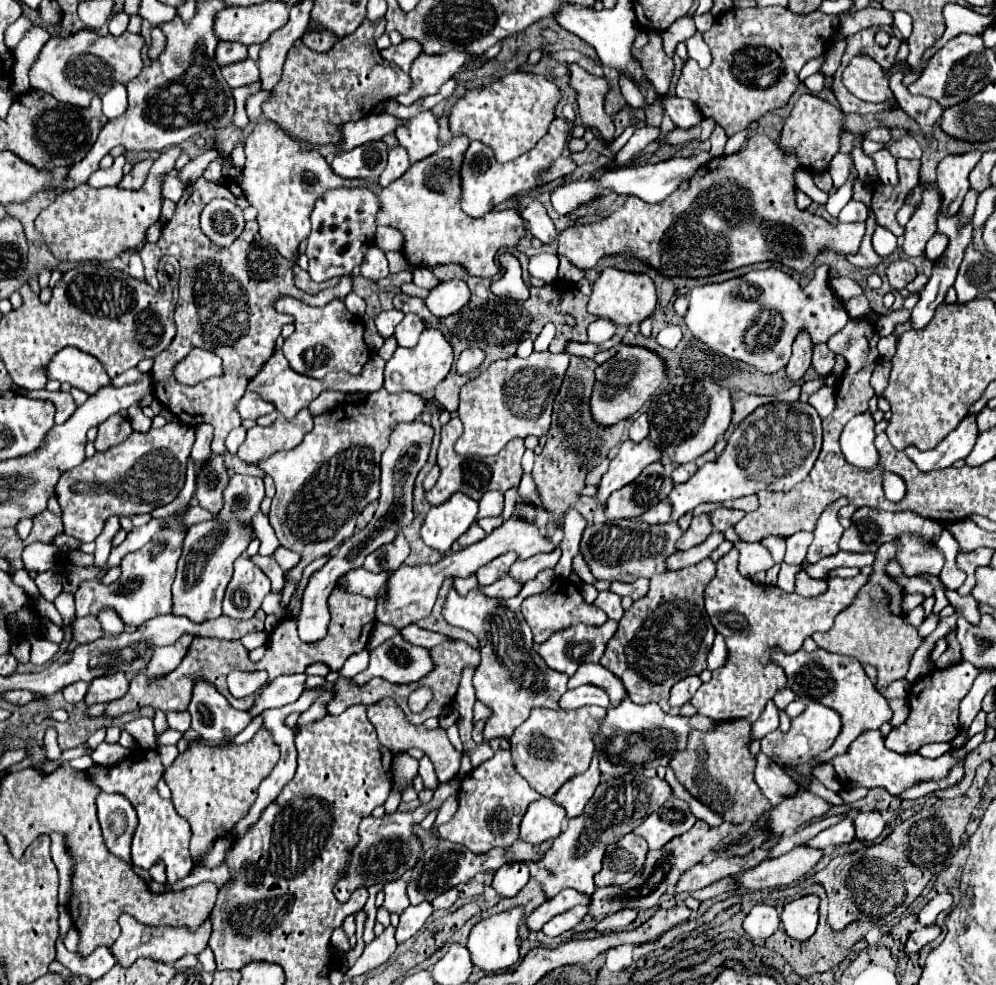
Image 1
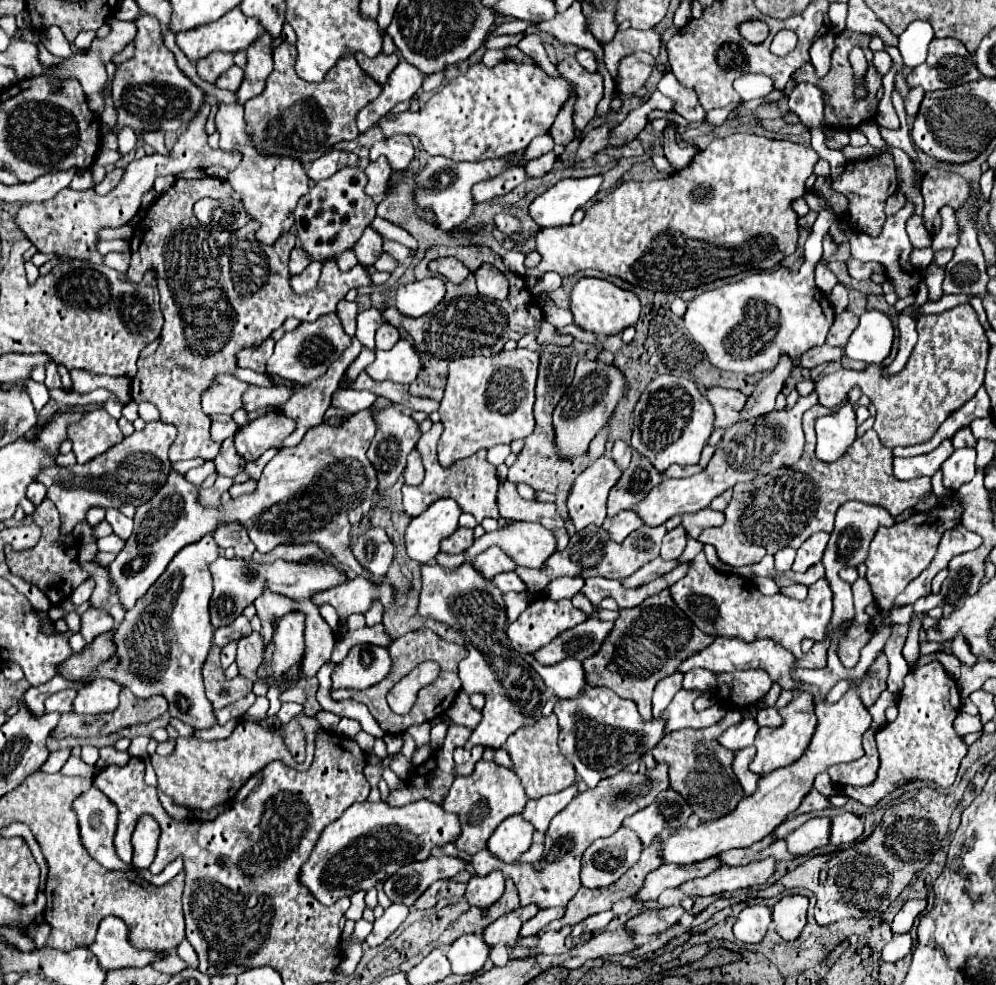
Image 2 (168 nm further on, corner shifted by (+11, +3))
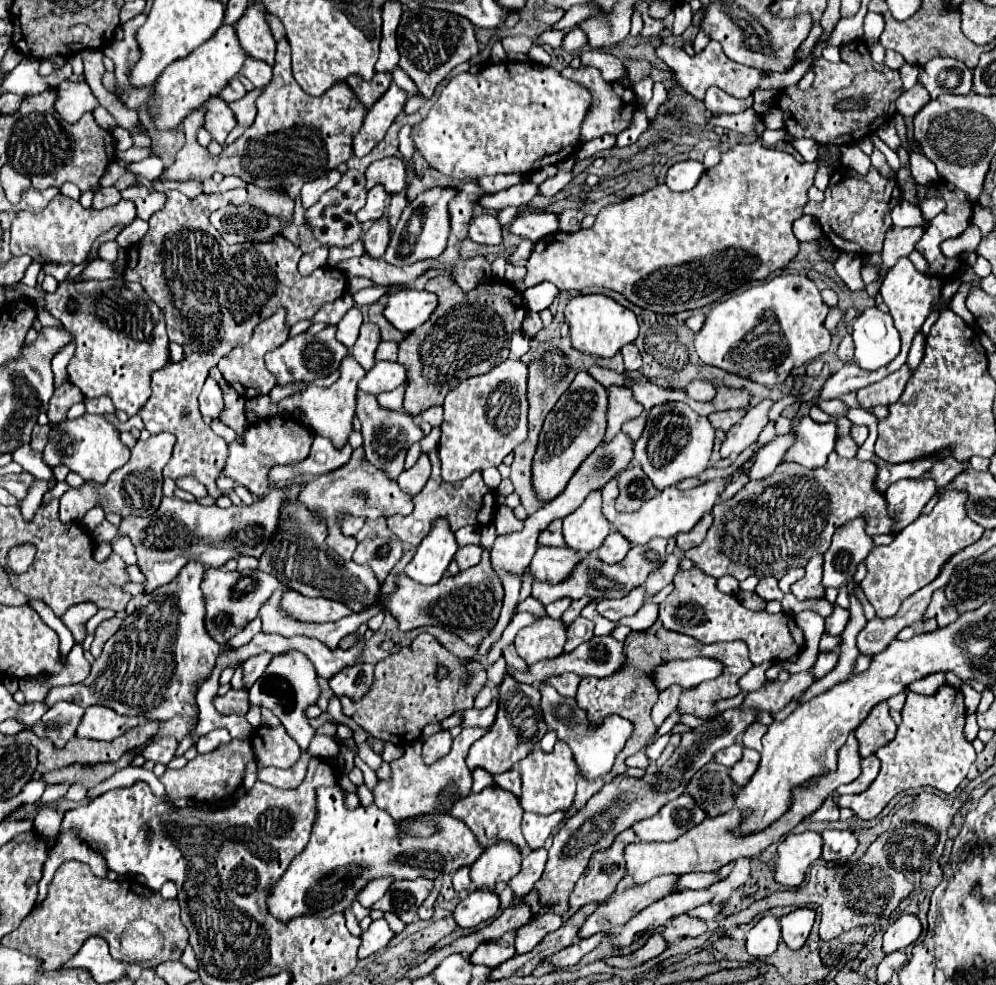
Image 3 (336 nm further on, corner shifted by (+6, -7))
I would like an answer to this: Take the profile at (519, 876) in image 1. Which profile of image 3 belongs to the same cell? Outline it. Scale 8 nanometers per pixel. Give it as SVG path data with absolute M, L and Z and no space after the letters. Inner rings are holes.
M481 888L469 892L469 896L457 904L453 918L461 928L471 928L491 920L499 908L501 908L499 896L493 890L489 892L489 888Z

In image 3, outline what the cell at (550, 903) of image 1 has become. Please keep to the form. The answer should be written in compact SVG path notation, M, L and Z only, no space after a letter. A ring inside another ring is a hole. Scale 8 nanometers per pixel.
M517 930L507 932L501 940L495 940L495 942L481 942L477 950L471 954L473 964L487 964L495 968L497 964L503 964L505 960L513 958L517 954L515 936L517 936Z

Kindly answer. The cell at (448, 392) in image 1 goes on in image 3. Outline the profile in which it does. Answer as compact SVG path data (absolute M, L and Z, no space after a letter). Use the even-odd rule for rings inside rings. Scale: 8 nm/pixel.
M451 274L437 276L427 282L427 290L435 292L439 296L439 306L433 312L433 316L421 326L409 332L401 342L399 342L399 358L397 362L405 364L409 368L409 384L405 392L405 402L403 408L407 414L417 416L423 410L443 404L445 396L449 390L453 390L461 380L473 376L473 374L485 374L493 370L497 364L505 362L509 358L509 346L511 346L511 336L513 332L523 328L525 320L525 304L523 304L523 294L515 286L507 286L505 282L493 280L493 284L479 284L477 288L463 292Z

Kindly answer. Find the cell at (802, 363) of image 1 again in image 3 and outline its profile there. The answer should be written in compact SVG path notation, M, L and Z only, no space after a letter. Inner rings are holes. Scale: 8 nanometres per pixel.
M765 398L757 406L753 406L741 422L737 422L729 432L721 446L721 456L727 458L731 454L741 454L745 448L759 440L761 430L769 424L769 410L775 402Z

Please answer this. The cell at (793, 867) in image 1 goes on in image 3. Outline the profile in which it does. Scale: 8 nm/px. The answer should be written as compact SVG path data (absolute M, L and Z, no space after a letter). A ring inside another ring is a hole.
M709 888L703 890L681 890L681 892L673 892L665 898L661 898L659 902L651 904L649 908L645 908L643 912L639 912L637 916L633 916L633 920L629 920L629 924L625 924L619 934L613 936L613 946L629 946L631 940L635 940L639 934L645 932L653 932L659 926L665 926L673 916L679 914L687 914L689 910L711 902L715 896L709 892Z

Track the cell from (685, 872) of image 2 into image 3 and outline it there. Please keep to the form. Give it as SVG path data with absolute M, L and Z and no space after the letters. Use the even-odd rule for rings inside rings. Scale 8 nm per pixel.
M657 876L647 884L615 892L601 908L597 908L593 916L589 916L589 922L585 922L585 928L581 930L581 938L625 926L643 908L673 894L677 890L677 882L679 876Z

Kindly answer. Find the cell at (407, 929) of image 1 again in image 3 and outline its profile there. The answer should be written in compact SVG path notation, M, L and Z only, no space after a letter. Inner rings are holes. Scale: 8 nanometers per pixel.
M373 920L369 930L361 934L361 946L359 946L359 958L367 958L383 948L387 948L389 940L393 938L393 930L389 928L387 920Z

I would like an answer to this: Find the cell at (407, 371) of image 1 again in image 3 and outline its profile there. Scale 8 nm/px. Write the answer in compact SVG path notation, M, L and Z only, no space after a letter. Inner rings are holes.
M377 362L359 382L359 390L367 394L381 394L407 384L407 368L399 362Z

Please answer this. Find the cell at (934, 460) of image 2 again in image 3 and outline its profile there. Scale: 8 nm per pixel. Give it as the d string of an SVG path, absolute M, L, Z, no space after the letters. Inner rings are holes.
M905 478L895 484L891 484L885 492L889 500L889 508L897 514L897 528L893 532L903 530L907 524L911 524L919 514L921 508L929 502L929 498L937 492L937 482L933 478Z

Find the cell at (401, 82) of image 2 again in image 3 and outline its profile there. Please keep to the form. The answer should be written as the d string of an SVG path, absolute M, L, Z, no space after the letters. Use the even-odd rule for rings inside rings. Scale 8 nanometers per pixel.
M391 84L385 96L373 104L365 116L365 124L361 126L361 132L357 134L357 140L353 140L355 156L369 154L385 136L387 128L395 122L395 118L403 112L403 106L407 102L409 94L399 88L397 84Z

